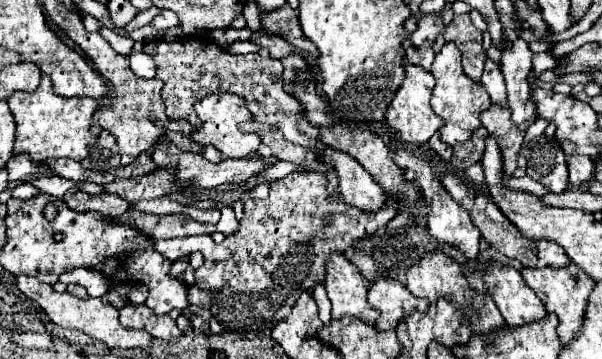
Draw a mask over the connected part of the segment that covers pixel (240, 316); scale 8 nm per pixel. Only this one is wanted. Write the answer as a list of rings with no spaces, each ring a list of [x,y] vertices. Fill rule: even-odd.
[[[316,171],[308,173],[290,173],[278,181],[270,183],[270,195],[266,199],[252,199],[250,191],[240,195],[244,203],[244,219],[234,235],[228,235],[222,243],[214,243],[210,235],[180,237],[180,239],[154,239],[154,248],[158,249],[164,257],[174,262],[183,256],[195,251],[204,253],[204,265],[196,269],[196,281],[200,289],[210,289],[214,299],[210,313],[222,325],[224,331],[258,331],[258,315],[270,315],[272,327],[282,321],[290,309],[294,307],[300,293],[312,291],[316,283],[324,281],[326,273],[326,259],[330,253],[338,251],[344,253],[356,241],[372,235],[376,229],[384,227],[390,219],[396,217],[400,203],[396,197],[388,197],[388,207],[380,207],[374,215],[366,211],[356,211],[356,207],[344,203],[340,199],[340,191],[328,193],[326,191],[326,175]]]

